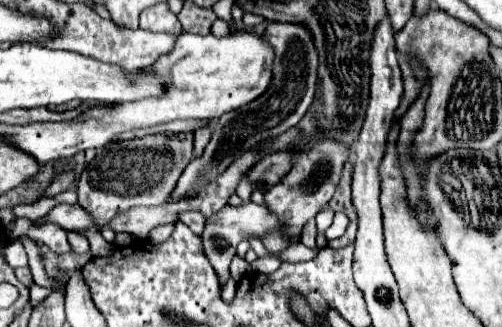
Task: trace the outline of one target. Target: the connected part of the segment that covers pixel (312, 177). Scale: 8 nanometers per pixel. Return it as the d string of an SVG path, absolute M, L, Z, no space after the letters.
M324 140L324 144L312 144L312 148L308 148L308 152L300 152L300 156L296 156L296 168L292 168L274 188L270 188L266 192L268 202L280 204L280 208L268 208L272 214L278 216L280 228L272 230L270 234L260 236L268 254L264 258L256 258L250 264L252 270L272 274L282 264L278 254L282 250L286 250L288 246L296 244L300 240L302 226L308 220L312 220L330 202L330 198L338 186L340 172L342 172L346 158L348 158L348 148L344 148L344 144L332 144L332 140Z

